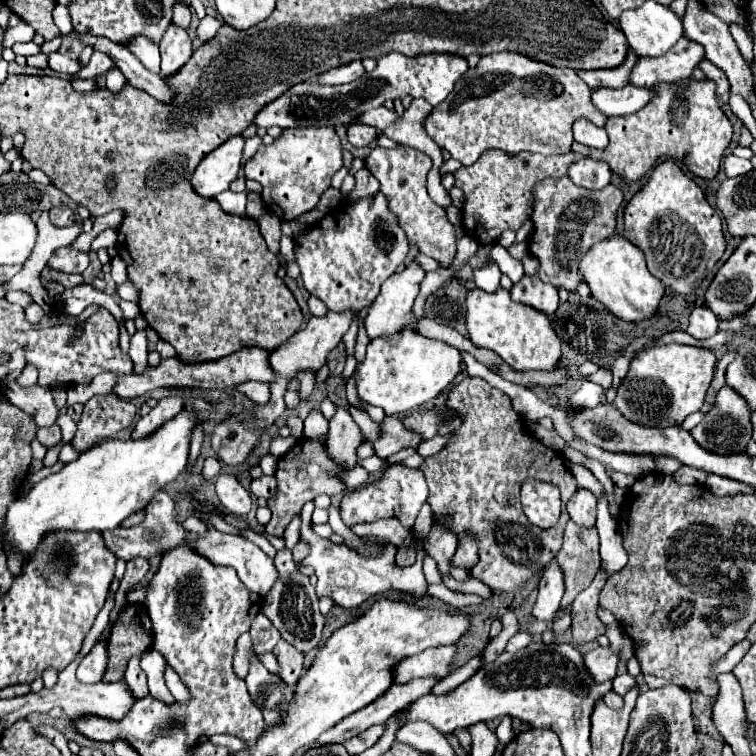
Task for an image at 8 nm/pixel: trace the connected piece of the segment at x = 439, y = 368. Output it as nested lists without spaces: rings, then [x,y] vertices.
[[[402,331],[388,339],[370,341],[364,361],[356,367],[356,391],[364,403],[380,407],[386,415],[402,415],[442,393],[458,375],[460,363],[460,351],[456,347]]]

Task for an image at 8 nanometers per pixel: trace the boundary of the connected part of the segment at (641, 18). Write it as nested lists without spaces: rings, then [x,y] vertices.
[[[646,1],[642,7],[638,9],[628,9],[620,15],[620,29],[626,35],[626,41],[630,45],[630,49],[636,55],[664,55],[672,45],[676,45],[676,41],[682,37],[684,29],[682,29],[682,21],[664,5],[656,3],[656,1]]]

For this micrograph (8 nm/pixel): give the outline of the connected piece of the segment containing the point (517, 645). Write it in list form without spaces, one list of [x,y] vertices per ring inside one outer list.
[[[518,631],[510,641],[508,641],[508,645],[506,645],[506,651],[508,653],[516,653],[518,649],[524,649],[524,647],[528,647],[532,643],[532,637],[528,635],[528,633],[524,633],[524,631]]]

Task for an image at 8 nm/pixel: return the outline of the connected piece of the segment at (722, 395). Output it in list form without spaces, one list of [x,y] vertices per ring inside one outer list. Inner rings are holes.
[[[724,385],[718,395],[714,407],[704,415],[704,419],[690,431],[694,441],[718,455],[732,455],[732,453],[744,453],[748,441],[752,439],[752,423],[750,423],[750,409],[748,403],[728,385]]]

